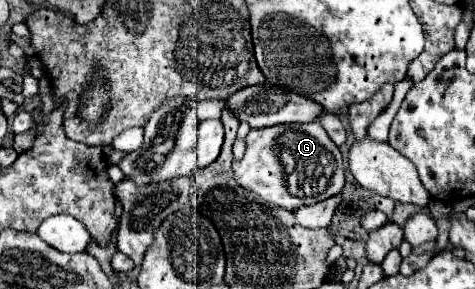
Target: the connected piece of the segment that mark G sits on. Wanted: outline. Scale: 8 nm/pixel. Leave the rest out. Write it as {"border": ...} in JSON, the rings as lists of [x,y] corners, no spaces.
{"border":[[[318,122],[254,128],[248,132],[246,142],[248,142],[248,148],[244,158],[232,164],[234,178],[242,188],[256,192],[268,204],[276,204],[286,210],[298,210],[304,204],[316,204],[330,196],[336,196],[344,188],[344,160],[342,160],[340,148],[328,138],[326,130]]]}

